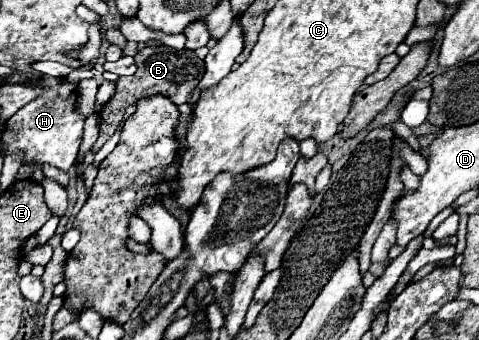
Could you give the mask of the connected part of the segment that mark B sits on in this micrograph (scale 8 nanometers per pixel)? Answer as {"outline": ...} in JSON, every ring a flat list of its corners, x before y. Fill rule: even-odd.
{"outline":[[152,44,152,46,142,48,134,56,134,60,136,60,138,70,132,76,120,76,118,78,114,98,100,112,100,136,98,136,98,140,96,140,94,148,92,148,94,152,98,152,106,144,106,140,116,132,118,124,124,122,124,110,130,104,138,102,140,98,150,98,150,96,162,94,162,96,170,98,176,106,180,106,180,104,184,104,188,100,188,96,192,94,192,90,198,86,198,82,202,80,202,76,206,72,204,60,200,60,196,56,196,52,188,50,188,48,174,50,174,48,168,48,164,44]]}

